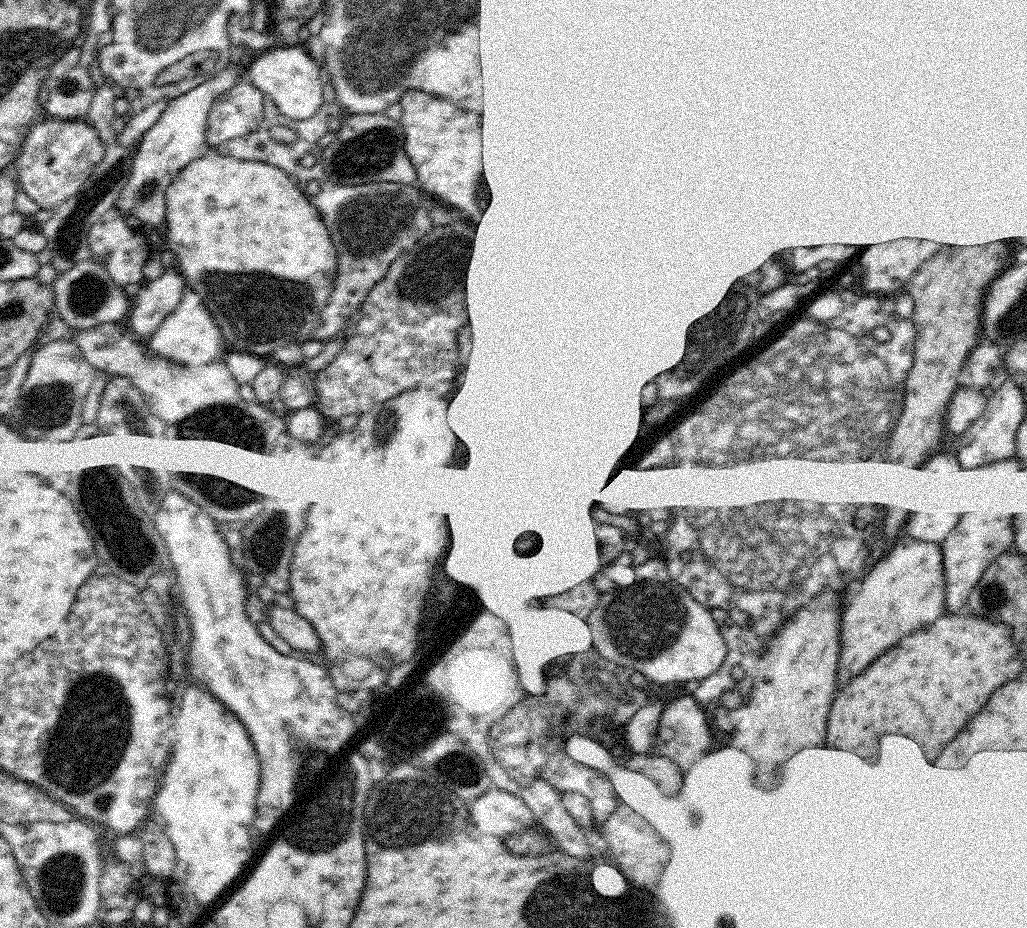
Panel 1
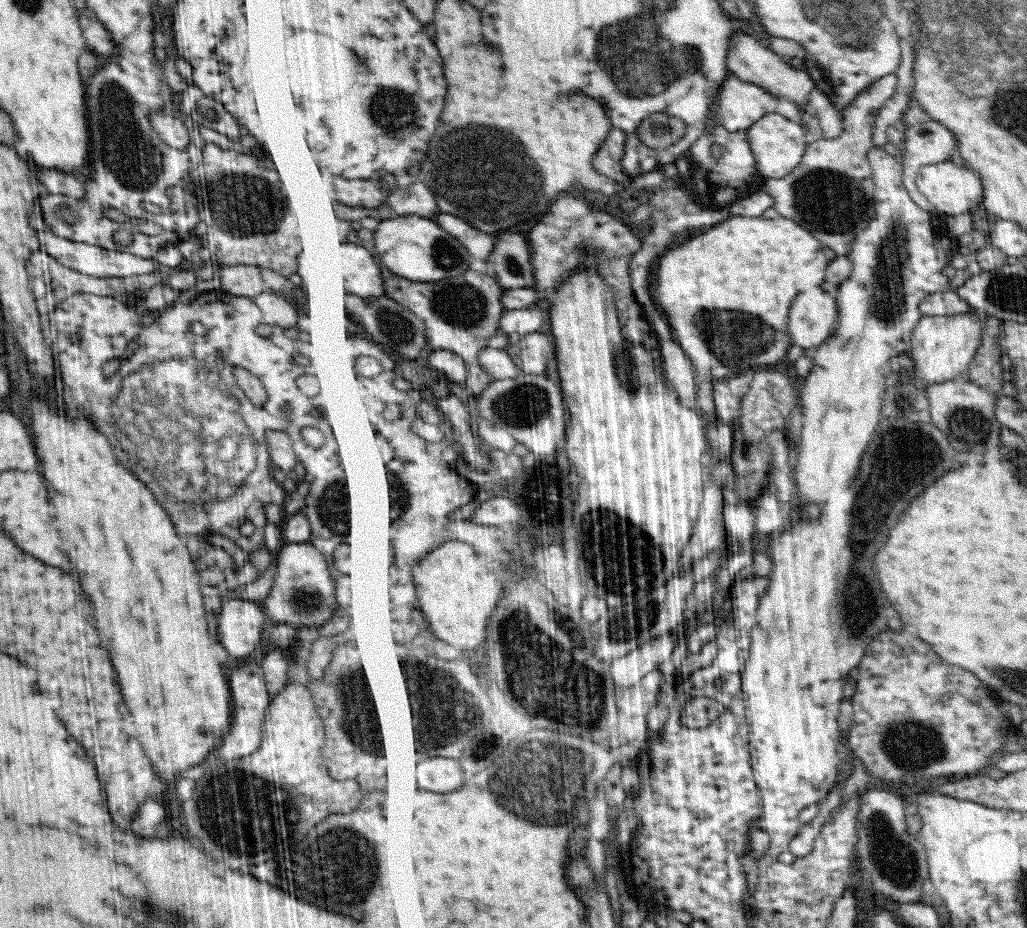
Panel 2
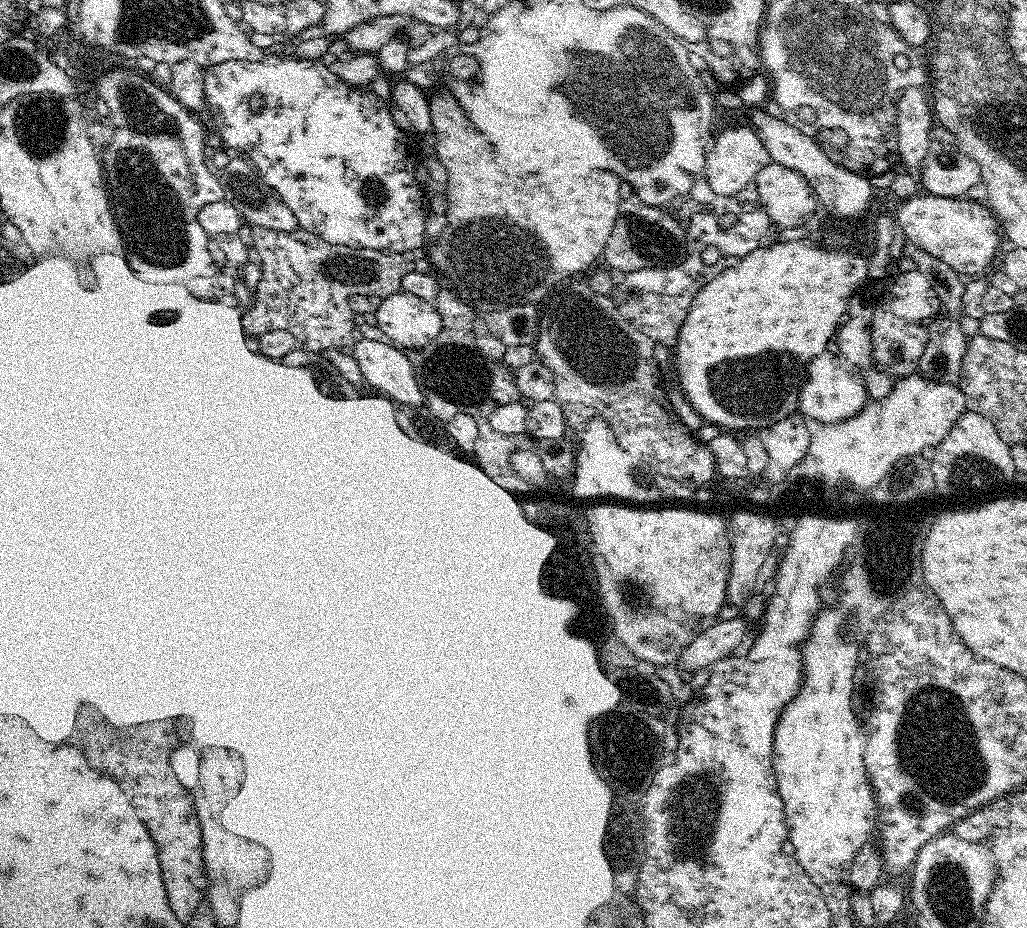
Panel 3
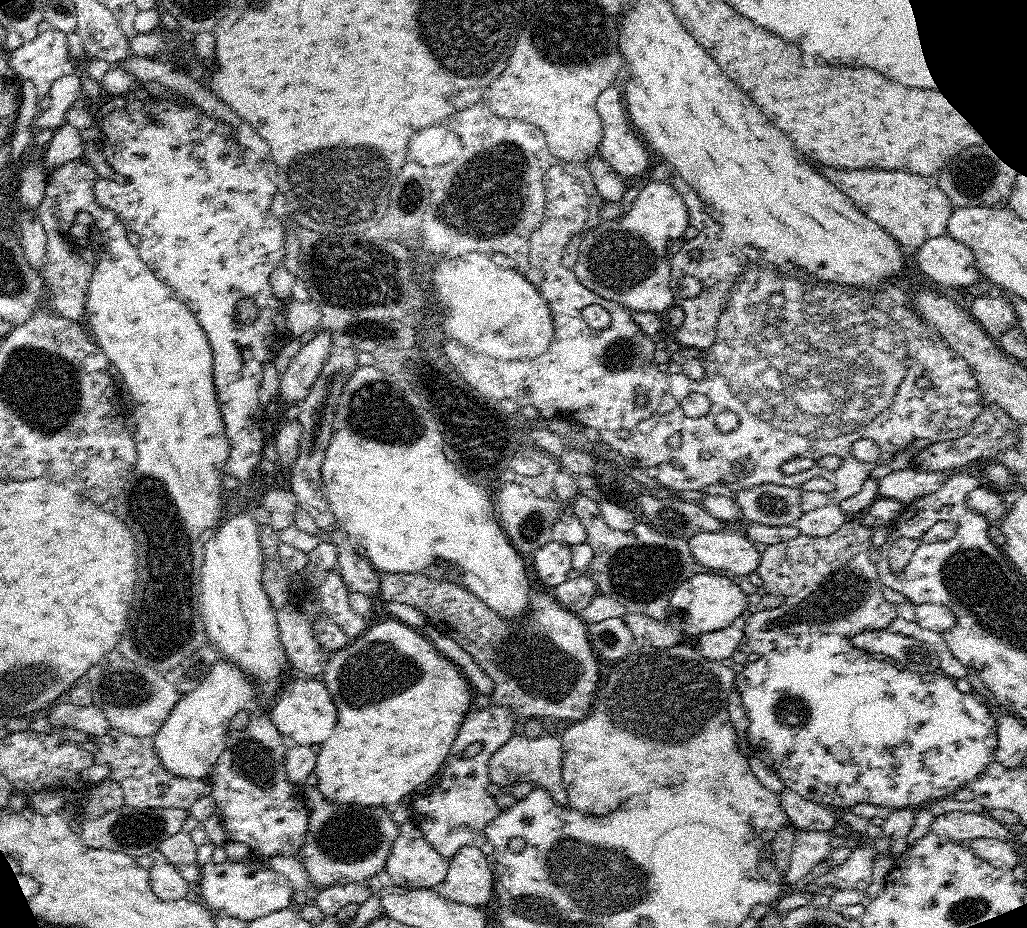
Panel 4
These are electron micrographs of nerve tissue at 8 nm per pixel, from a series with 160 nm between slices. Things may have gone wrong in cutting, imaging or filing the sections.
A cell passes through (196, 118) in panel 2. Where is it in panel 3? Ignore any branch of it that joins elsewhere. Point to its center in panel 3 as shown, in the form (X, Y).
(240, 187)

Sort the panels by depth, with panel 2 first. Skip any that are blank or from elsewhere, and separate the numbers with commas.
2, 4, 3, 1

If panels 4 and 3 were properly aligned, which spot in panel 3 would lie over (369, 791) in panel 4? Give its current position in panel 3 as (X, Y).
(790, 274)

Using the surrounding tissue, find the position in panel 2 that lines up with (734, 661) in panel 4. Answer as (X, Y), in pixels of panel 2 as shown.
(422, 186)

